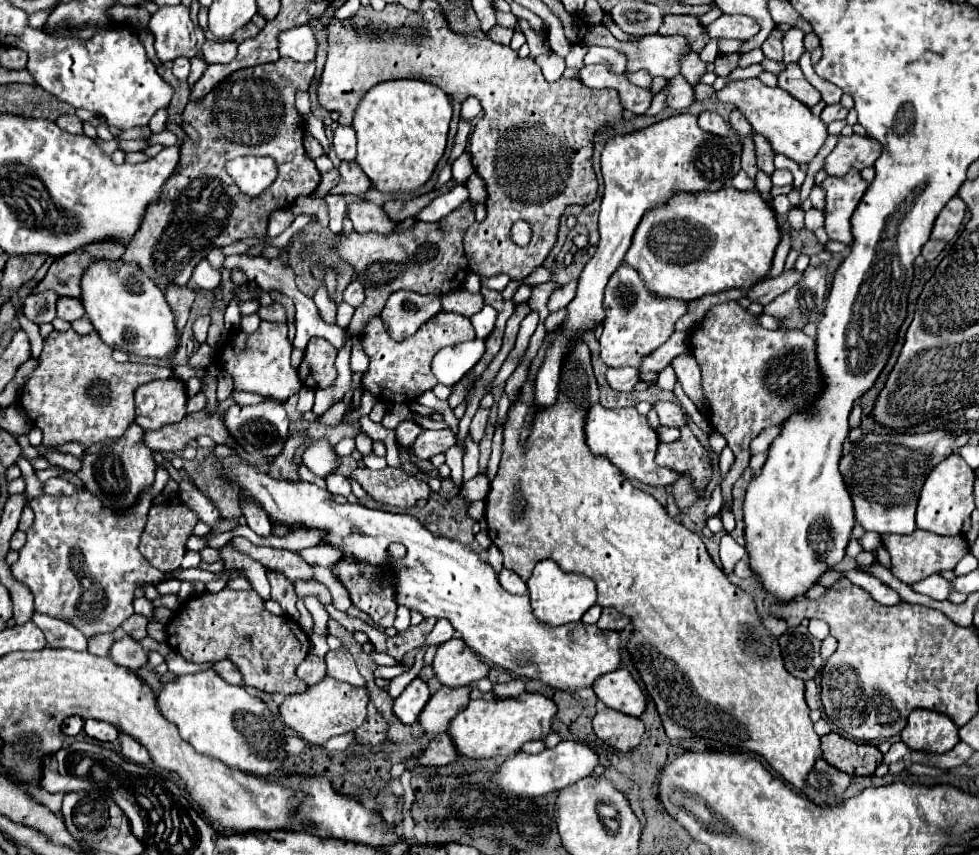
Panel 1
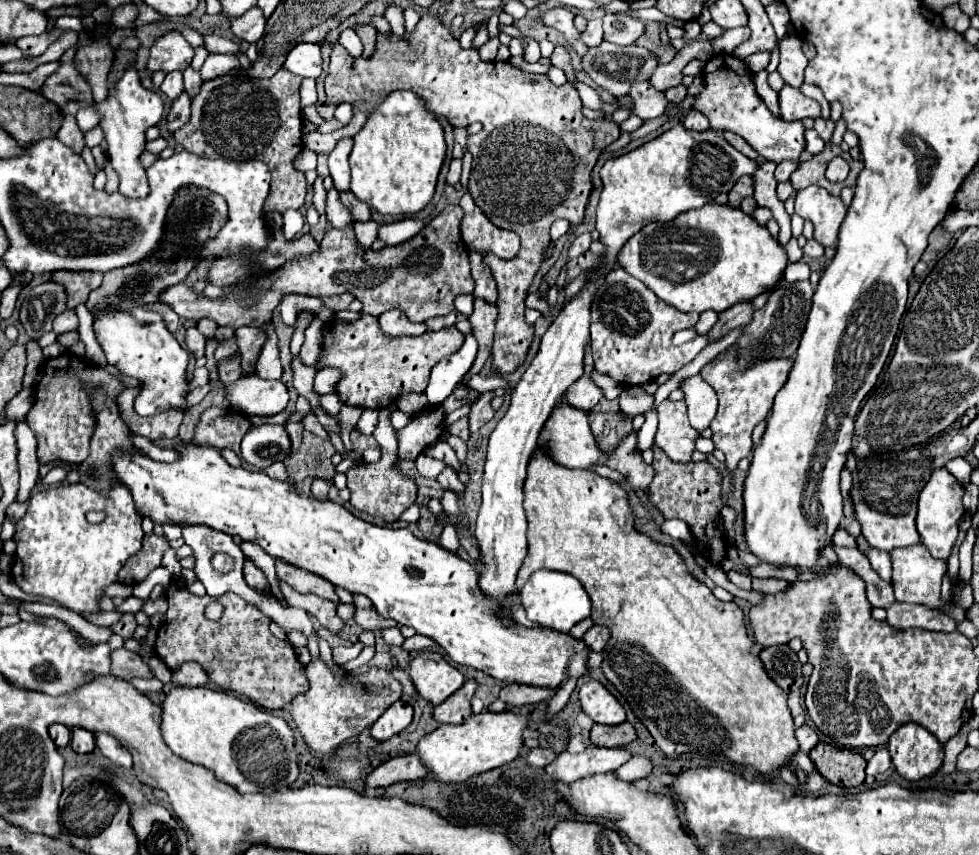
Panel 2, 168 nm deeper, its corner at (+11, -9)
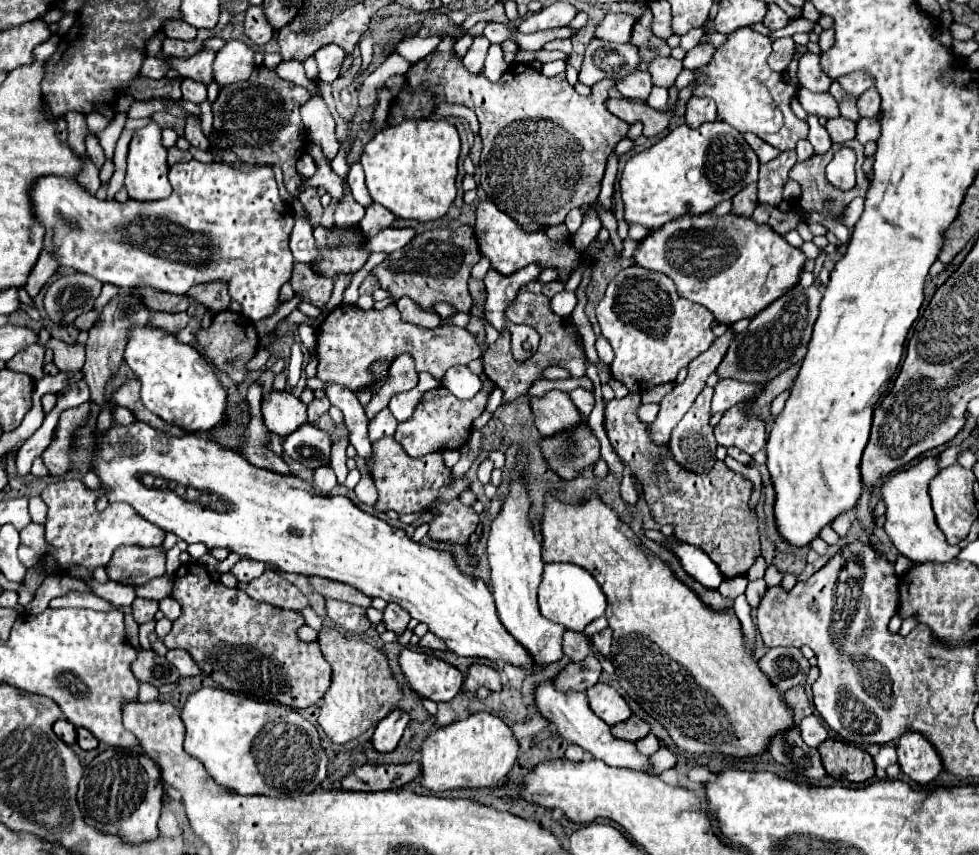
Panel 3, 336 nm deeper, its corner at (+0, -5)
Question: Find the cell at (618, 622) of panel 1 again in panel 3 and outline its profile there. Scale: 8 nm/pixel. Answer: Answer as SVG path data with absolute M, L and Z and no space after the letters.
M604 628L602 632L598 632L598 634L592 636L592 642L594 642L594 646L596 646L604 656L608 656L608 654L610 654L610 642L612 642L612 630L610 630L610 628Z

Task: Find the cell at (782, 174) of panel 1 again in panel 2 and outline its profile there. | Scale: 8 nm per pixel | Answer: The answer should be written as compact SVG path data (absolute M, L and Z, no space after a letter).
M783 160L783 162L777 166L777 170L775 170L775 178L777 178L777 182L787 182L789 176L791 176L791 172L793 172L797 166L799 166L799 162Z

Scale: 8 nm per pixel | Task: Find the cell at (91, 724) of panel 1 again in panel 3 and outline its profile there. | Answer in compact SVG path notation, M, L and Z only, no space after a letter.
M78 728L78 738L76 738L76 742L78 742L78 746L80 746L82 750L94 750L94 748L98 746L96 736L94 736L90 730L86 730L86 728Z

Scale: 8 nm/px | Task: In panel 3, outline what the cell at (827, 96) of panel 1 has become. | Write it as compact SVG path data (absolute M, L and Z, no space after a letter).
M832 82L828 92L836 98L838 108L840 108L840 116L844 116L844 118L848 118L848 120L858 122L858 118L860 118L860 116L858 116L858 108L856 108L856 98L852 98L850 94L846 94L846 92L840 88L840 84L838 84L838 82Z

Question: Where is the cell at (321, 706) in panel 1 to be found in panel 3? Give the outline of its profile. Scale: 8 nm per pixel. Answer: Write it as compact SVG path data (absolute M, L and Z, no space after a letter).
M322 628L320 650L332 666L332 684L322 698L318 724L334 744L346 744L386 718L402 698L398 680L390 672L388 658L374 646L360 640L346 640L336 628Z

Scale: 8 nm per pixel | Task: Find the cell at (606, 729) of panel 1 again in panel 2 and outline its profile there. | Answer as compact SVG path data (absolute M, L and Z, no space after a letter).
M629 722L617 724L617 726L603 726L593 724L591 728L591 742L597 746L609 746L609 748L621 748L635 740L635 728Z

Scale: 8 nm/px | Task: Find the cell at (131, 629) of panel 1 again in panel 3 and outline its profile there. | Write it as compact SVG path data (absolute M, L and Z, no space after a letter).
M136 598L132 602L132 616L138 624L146 624L154 620L154 614L158 610L158 602L156 600L146 600L146 598Z

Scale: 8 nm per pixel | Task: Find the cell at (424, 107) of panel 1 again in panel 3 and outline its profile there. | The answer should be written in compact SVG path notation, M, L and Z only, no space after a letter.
M406 120L398 126L386 126L366 146L360 156L366 174L366 186L374 202L388 208L398 218L436 220L442 218L456 198L456 164L460 154L460 138L456 128L446 120Z

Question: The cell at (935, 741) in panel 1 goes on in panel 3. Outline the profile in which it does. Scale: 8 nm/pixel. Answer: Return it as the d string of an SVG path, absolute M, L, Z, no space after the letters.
M904 732L896 750L902 772L918 784L928 784L944 770L940 754L920 732Z

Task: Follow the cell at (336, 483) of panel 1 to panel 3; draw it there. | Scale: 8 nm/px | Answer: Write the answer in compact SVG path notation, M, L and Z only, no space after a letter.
M322 466L314 472L314 486L318 492L322 494L328 494L334 486L336 486L336 476L334 476L334 470L330 466Z

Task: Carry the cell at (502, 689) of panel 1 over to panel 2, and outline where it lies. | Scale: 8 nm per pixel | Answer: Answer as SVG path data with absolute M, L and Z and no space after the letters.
M507 684L501 688L501 700L509 706L523 706L523 704L535 704L549 700L557 688L529 688L525 684Z

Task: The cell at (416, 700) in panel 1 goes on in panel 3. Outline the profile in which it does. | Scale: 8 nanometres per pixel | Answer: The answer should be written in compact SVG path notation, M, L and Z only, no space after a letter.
M392 710L378 726L376 732L372 736L372 744L378 752L392 752L396 748L396 744L400 742L406 726L410 722L410 716L406 710Z

